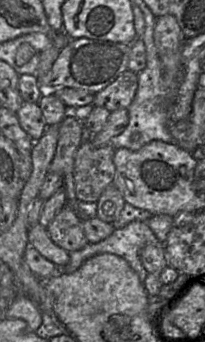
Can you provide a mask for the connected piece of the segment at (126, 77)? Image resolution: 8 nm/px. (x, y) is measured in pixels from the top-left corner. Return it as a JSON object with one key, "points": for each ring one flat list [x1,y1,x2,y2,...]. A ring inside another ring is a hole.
{"points":[[126,70,103,90,94,94,93,106,104,107,110,112,127,109,138,88,138,73]]}

